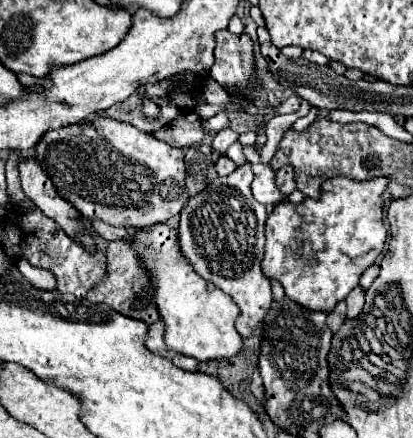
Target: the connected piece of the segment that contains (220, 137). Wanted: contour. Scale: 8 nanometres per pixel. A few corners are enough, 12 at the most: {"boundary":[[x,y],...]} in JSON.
{"boundary":[[223,129],[215,135],[213,147],[225,155],[239,133]]}

